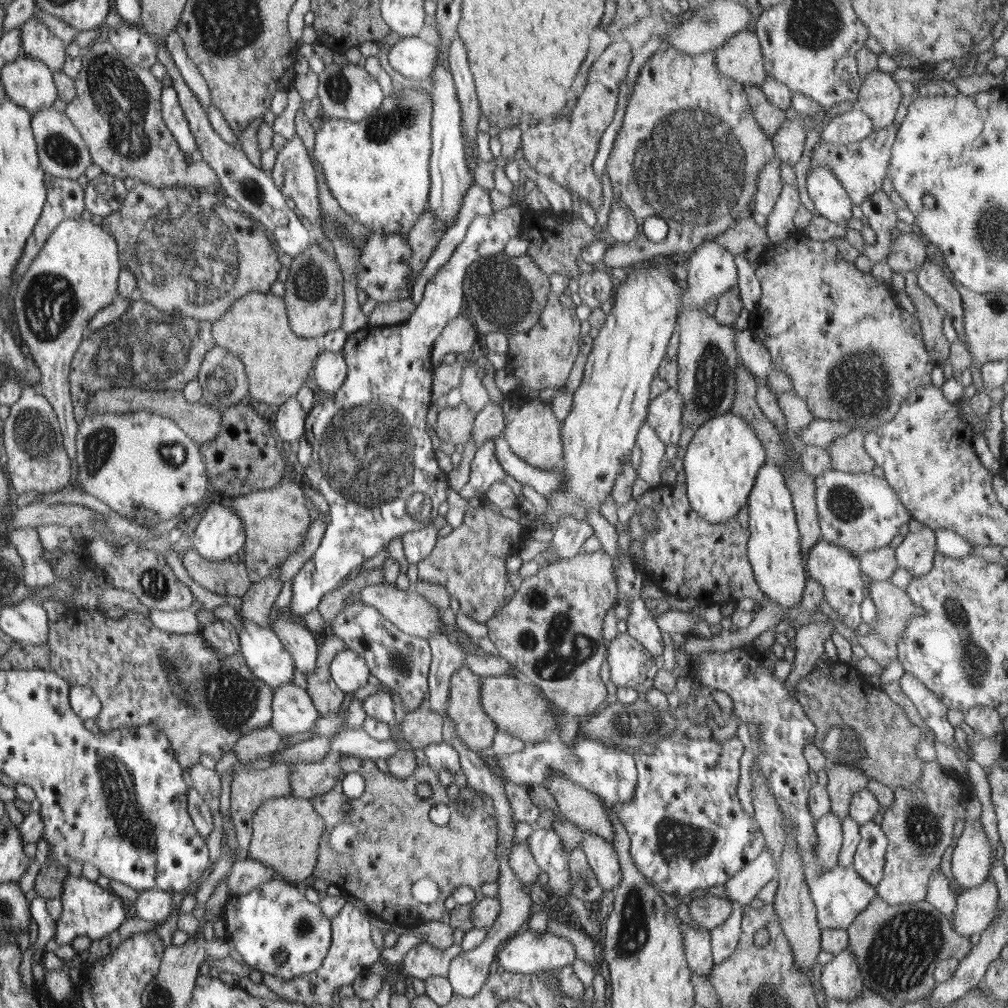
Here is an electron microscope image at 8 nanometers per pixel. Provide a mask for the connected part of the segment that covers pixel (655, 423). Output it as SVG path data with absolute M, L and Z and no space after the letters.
M669 388L652 398L650 403L650 425L658 433L665 445L677 444L682 434L681 417L684 399L676 388Z

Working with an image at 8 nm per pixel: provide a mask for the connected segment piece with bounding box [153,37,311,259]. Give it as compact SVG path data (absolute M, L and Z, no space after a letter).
M153 38L158 44L158 62L166 67L167 74L172 77L171 84L180 96L186 118L189 119L190 130L193 131L194 138L197 139L199 152L201 152L203 160L216 171L222 186L222 191L225 195L234 198L234 200L238 202L240 209L246 213L250 213L252 218L257 218L258 222L262 222L266 230L269 230L271 236L275 238L275 245L278 246L282 253L290 256L292 259L306 254L311 245L309 230L300 223L300 218L286 205L285 200L287 197L276 186L272 177L267 176L266 172L262 171L261 168L252 165L252 163L248 161L248 158L241 148L236 150L231 147L227 142L224 142L224 139L212 128L203 106L192 90L190 90L184 77L180 74L178 67L172 61L171 54L164 43L164 39Z

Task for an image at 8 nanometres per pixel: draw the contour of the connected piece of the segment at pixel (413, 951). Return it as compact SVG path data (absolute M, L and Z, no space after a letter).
M422 942L412 947L403 957L399 973L401 976L420 978L424 981L430 976L446 977L449 973L450 961L462 951L460 945L456 943L441 950Z

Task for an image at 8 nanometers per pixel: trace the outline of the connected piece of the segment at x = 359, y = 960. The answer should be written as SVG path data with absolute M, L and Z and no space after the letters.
M348 899L336 918L333 918L333 945L325 956L325 964L314 973L286 982L274 982L272 992L276 992L280 998L296 1001L310 1007L311 1004L323 1004L332 1006L332 995L342 986L353 984L361 975L369 973L370 966L379 958L379 950L372 941L370 931L371 918L362 910L358 902Z

